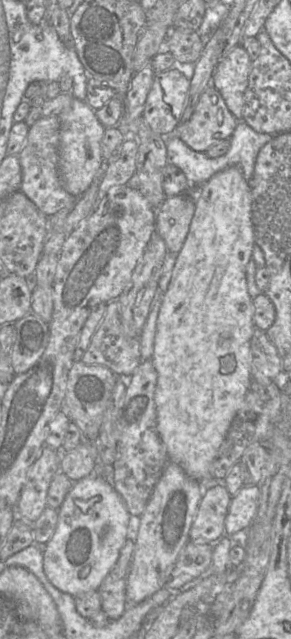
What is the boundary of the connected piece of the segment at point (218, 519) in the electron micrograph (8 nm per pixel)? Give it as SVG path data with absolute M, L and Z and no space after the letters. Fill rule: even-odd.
M224 486L204 490L189 532L190 541L216 543L225 535L225 519L231 499Z

